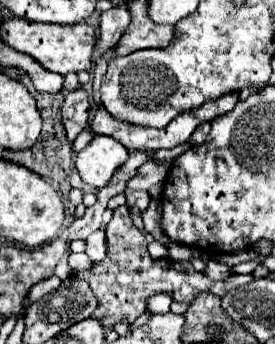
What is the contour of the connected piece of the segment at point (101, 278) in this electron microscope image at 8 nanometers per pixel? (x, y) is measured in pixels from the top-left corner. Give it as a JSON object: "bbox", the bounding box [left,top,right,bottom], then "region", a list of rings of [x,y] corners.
{"bbox":[75,206,249,326],"region":[[[121,206],[113,211],[113,217],[107,224],[107,256],[101,262],[95,262],[95,266],[89,272],[75,274],[77,278],[83,278],[91,284],[93,294],[99,298],[99,308],[95,312],[95,318],[105,326],[115,326],[117,322],[135,322],[145,312],[145,302],[153,294],[165,292],[173,296],[175,302],[191,302],[199,292],[211,290],[217,296],[227,294],[231,288],[241,286],[249,282],[249,274],[245,276],[229,276],[225,282],[211,282],[207,276],[199,274],[189,262],[173,262],[173,260],[153,260],[147,252],[147,240],[145,234],[133,224],[133,218],[129,216],[127,206]]]}

